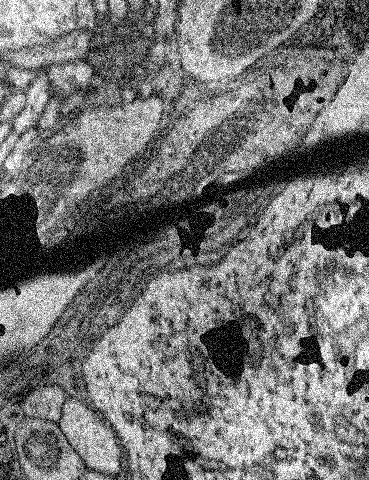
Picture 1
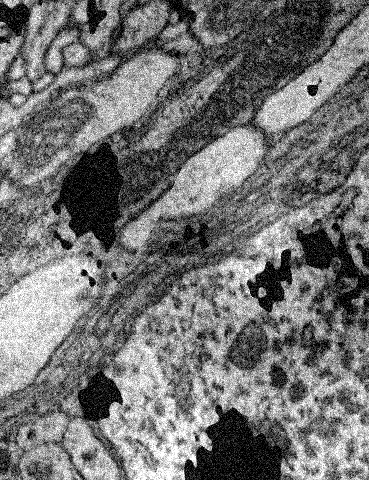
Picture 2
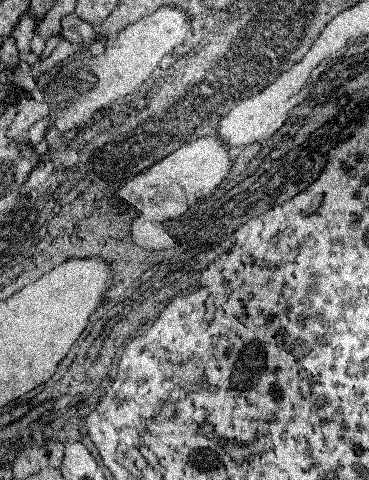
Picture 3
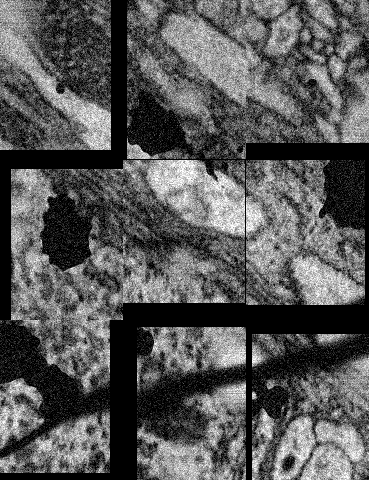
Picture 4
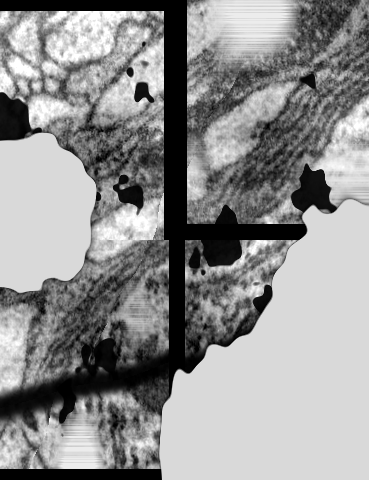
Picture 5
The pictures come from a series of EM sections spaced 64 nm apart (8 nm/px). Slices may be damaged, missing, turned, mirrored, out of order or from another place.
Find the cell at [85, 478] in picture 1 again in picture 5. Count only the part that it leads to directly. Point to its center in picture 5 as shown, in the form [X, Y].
[53, 440]

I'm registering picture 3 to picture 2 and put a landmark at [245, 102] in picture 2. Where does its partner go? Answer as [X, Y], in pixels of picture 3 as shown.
[222, 107]

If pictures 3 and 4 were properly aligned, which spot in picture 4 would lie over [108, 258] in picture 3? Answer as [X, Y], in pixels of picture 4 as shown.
[275, 249]

